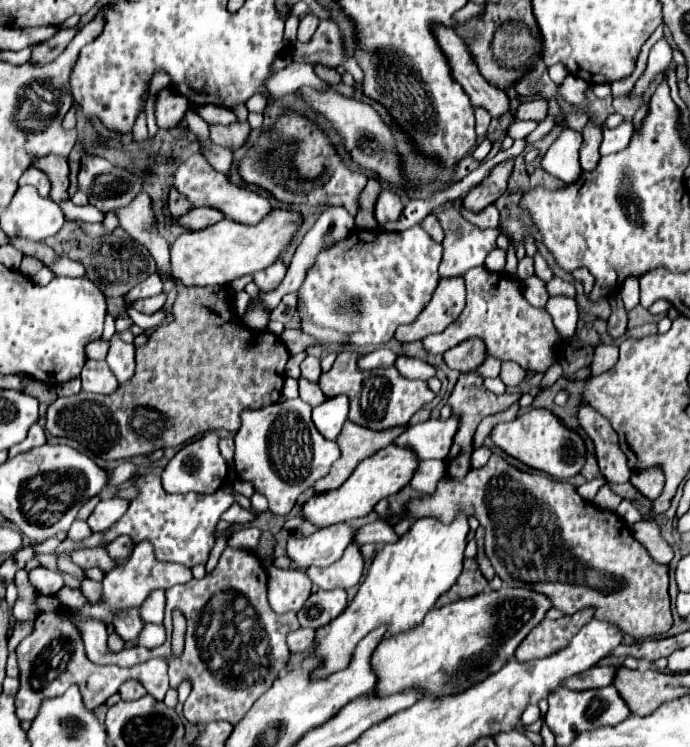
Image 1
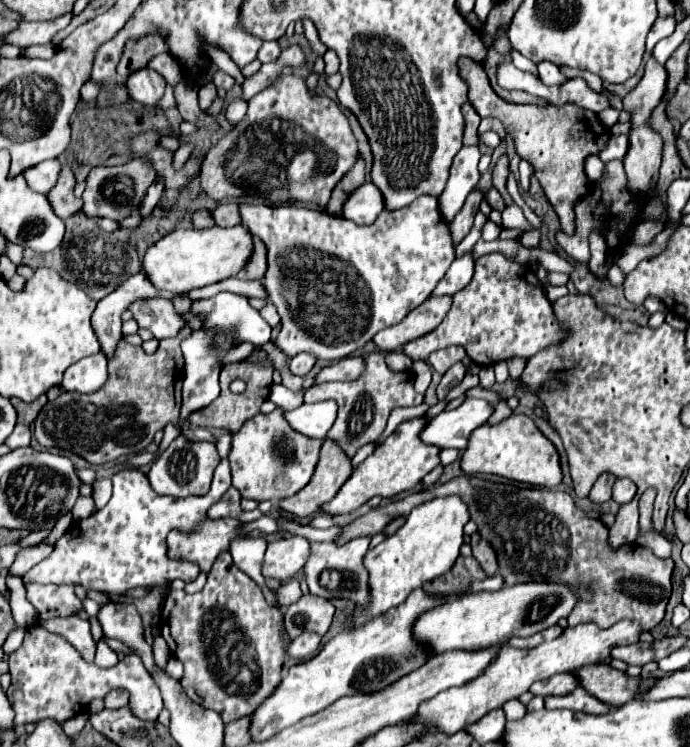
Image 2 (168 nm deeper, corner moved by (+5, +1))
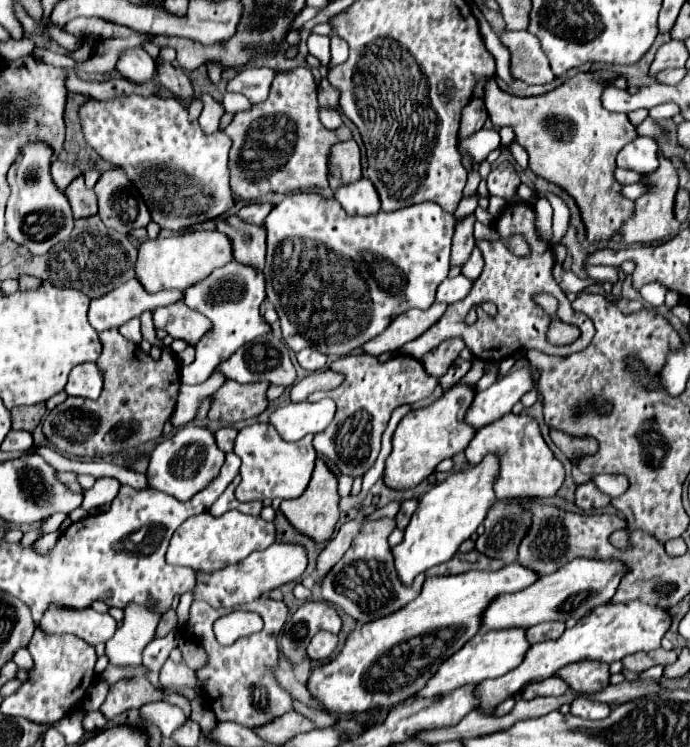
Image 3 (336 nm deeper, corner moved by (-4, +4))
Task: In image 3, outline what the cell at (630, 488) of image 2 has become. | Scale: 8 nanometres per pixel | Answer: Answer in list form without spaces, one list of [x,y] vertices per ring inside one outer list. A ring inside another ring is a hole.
[[[595,475],[591,477],[591,481],[599,491],[603,491],[609,497],[617,497],[625,493],[625,487],[629,485],[623,475]]]

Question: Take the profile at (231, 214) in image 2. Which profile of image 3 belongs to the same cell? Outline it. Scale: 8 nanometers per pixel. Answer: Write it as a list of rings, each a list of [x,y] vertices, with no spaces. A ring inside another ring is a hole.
[[[257,201],[257,203],[251,203],[247,207],[241,207],[239,209],[239,217],[245,219],[247,223],[257,223],[257,225],[263,225],[265,223],[265,217],[269,215],[269,211],[273,209],[275,205],[271,201]]]

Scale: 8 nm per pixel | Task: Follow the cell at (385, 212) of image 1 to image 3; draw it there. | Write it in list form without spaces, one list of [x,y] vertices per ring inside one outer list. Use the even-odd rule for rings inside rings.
[[[365,177],[353,185],[341,185],[335,191],[335,199],[349,215],[371,215],[379,211],[377,191]]]

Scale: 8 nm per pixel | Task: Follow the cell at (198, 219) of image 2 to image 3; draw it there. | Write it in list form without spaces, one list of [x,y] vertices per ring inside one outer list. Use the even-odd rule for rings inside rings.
[[[229,217],[217,223],[217,231],[229,235],[233,257],[239,263],[249,263],[251,267],[263,269],[265,265],[265,227],[245,223],[239,217]]]

